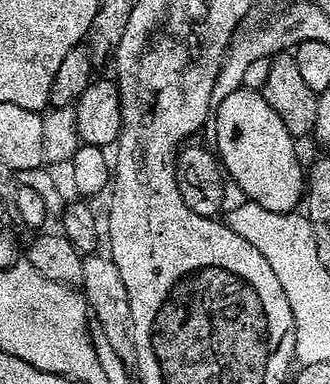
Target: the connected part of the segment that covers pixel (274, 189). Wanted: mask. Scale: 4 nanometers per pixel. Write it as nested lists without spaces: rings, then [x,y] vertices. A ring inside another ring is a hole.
[[[243,88],[230,92],[230,96],[215,107],[214,121],[214,150],[218,161],[227,177],[236,181],[243,197],[262,204],[262,208],[270,208],[270,212],[293,213],[306,194],[306,170],[300,167],[292,134],[286,132],[286,124],[282,124],[278,112],[266,104],[263,93]]]

